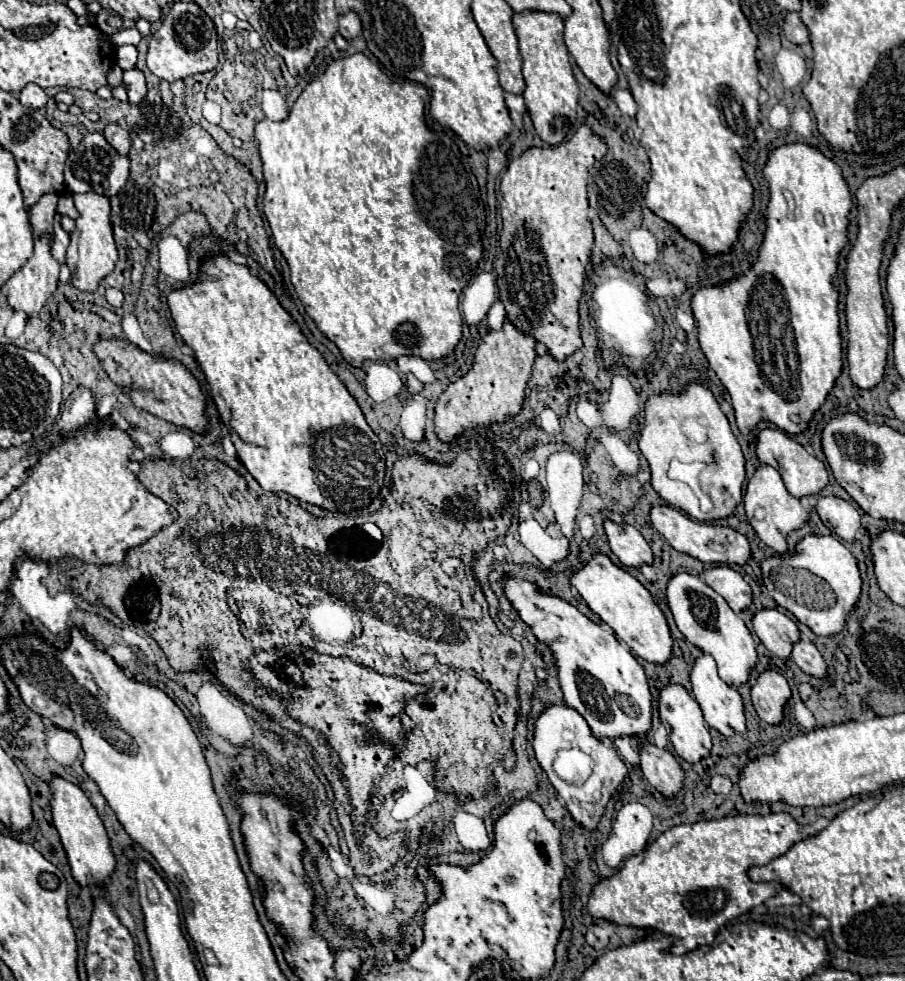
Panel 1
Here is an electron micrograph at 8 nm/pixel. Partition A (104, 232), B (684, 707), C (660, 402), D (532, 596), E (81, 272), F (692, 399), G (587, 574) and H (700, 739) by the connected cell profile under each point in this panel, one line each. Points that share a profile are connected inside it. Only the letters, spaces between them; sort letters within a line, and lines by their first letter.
A E
B H
C F
D
G

